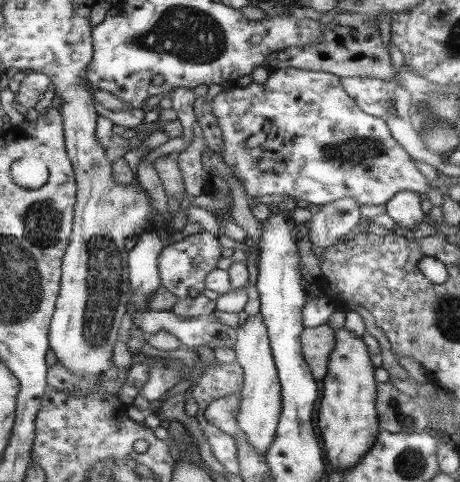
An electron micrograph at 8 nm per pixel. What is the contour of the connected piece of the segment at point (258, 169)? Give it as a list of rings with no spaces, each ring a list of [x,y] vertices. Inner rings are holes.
[[[286,67],[283,69],[278,69],[277,71],[269,73],[268,79],[264,83],[251,83],[245,87],[239,87],[234,83],[230,83],[229,90],[222,90],[218,95],[214,96],[212,99],[207,100],[212,108],[212,114],[216,116],[218,121],[218,126],[222,130],[222,158],[226,163],[226,166],[232,170],[232,174],[236,176],[238,182],[244,186],[248,197],[256,198],[263,196],[288,196],[295,200],[306,200],[309,204],[315,205],[321,208],[323,205],[329,204],[334,200],[340,200],[342,198],[354,198],[358,203],[359,207],[364,205],[386,205],[398,192],[401,191],[411,191],[414,193],[428,193],[431,190],[440,190],[440,188],[431,188],[430,182],[424,177],[422,171],[416,167],[412,157],[408,155],[406,148],[402,147],[402,144],[398,143],[398,140],[394,139],[392,133],[390,133],[389,125],[386,124],[382,117],[377,117],[370,115],[362,111],[362,108],[357,104],[357,101],[353,99],[345,91],[344,84],[341,82],[341,78],[329,72],[320,71],[309,71],[300,70],[299,68]],[[254,134],[264,134],[266,140],[262,142],[256,148],[248,148],[246,146],[246,140],[252,138]]]

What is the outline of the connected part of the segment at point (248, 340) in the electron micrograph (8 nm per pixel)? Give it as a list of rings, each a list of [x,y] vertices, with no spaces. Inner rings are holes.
[[[260,312],[248,316],[246,323],[237,330],[237,340],[233,346],[237,363],[243,368],[242,400],[238,411],[238,428],[249,438],[254,450],[265,458],[268,448],[277,436],[278,420],[282,415],[281,381],[278,380],[276,361],[273,357],[272,342],[264,316]]]

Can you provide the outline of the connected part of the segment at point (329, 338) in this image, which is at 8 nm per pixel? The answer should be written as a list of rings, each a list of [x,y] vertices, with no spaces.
[[[326,324],[306,328],[301,335],[301,347],[314,379],[322,382],[329,374],[329,357],[337,344],[335,331]]]

